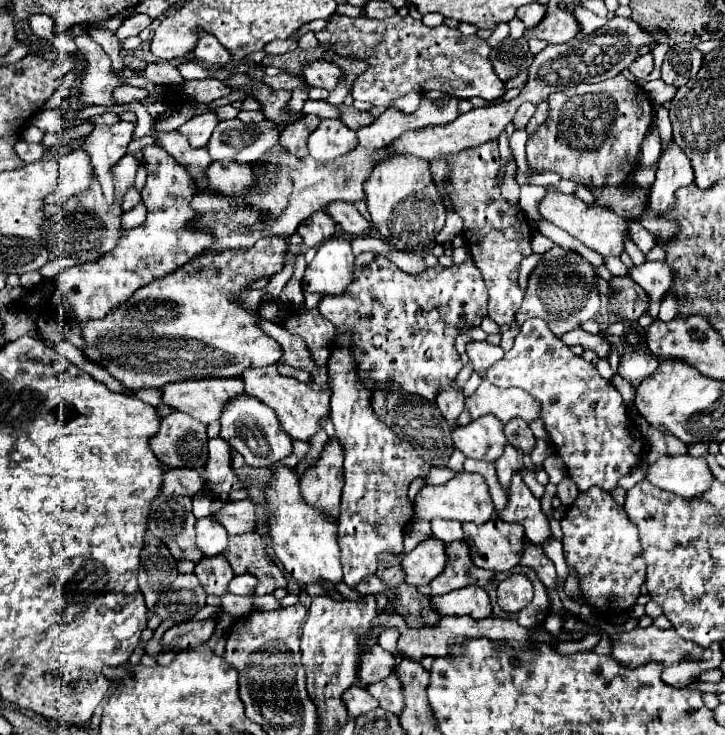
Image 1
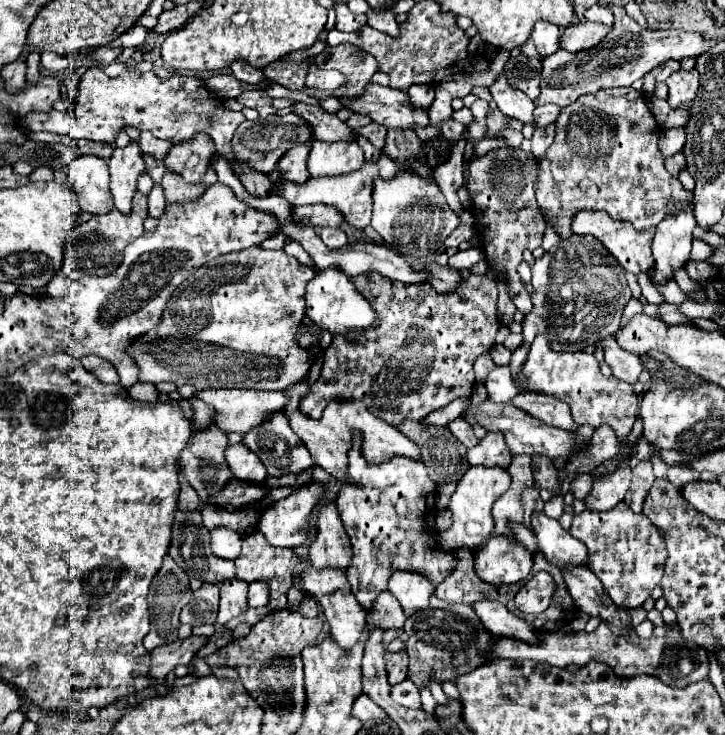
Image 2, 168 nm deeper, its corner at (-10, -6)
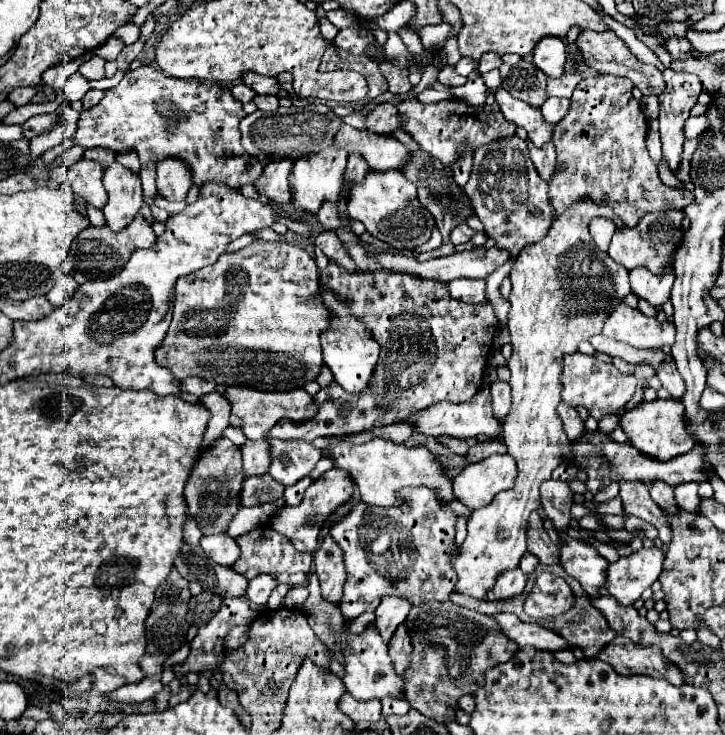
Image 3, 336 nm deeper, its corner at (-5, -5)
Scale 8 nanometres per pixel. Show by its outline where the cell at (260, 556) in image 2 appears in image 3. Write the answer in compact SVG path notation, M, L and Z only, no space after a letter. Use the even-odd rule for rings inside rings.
M260 527L256 531L250 531L246 535L236 537L242 555L238 561L232 565L234 571L244 575L246 579L254 579L258 575L272 575L278 583L288 583L288 585L304 585L310 577L312 569L312 553L300 553L294 549L294 545L288 539L282 539L276 531L270 531L270 527Z

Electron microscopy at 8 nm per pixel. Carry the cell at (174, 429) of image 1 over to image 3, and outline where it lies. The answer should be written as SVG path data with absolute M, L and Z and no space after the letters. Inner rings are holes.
M220 437L214 445L210 445L200 455L196 479L198 481L188 481L186 489L184 489L184 497L186 497L186 503L188 503L188 513L198 521L204 535L226 531L230 519L240 509L238 491L240 491L240 485L242 485L242 479L244 479L240 447L236 447L226 437Z

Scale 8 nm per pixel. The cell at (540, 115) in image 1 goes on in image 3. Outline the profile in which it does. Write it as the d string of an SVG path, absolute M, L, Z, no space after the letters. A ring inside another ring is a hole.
M528 141L528 151L530 151L530 159L532 159L532 163L536 165L536 169L538 169L538 173L542 175L542 179L550 179L550 175L552 175L552 171L554 171L554 167L556 167L556 153L554 153L554 143L550 141L546 147L540 147L540 149L536 149L534 147L534 143L530 143Z

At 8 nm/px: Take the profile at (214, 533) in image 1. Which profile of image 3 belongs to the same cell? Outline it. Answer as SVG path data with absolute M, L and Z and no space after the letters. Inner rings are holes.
M228 533L204 535L200 539L200 545L202 545L204 553L218 565L232 565L240 555L240 547L238 547L236 539L232 539Z

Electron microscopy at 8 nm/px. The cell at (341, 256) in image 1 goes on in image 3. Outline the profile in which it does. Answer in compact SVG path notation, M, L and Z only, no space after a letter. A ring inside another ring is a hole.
M322 287L320 297L322 297L322 305L330 311L330 325L332 325L328 331L324 331L320 335L324 363L330 367L334 381L340 387L344 387L348 393L360 393L370 383L370 375L372 375L376 361L378 361L380 345L376 343L372 331L366 329L364 321L360 321L356 315L352 315L352 311L350 311L352 301L350 299L340 297L330 287Z

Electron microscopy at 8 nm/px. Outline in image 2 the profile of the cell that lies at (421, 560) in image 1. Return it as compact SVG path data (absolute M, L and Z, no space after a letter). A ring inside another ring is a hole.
M395 572L387 584L387 590L399 600L405 616L411 616L427 608L435 588L417 572Z

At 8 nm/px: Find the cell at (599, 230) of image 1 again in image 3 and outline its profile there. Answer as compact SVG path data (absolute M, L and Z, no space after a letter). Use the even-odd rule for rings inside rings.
M668 211L666 215L646 215L646 219L642 219L642 223L638 223L638 227L632 227L632 229L630 227L616 227L614 237L610 241L608 255L616 263L626 267L628 271L638 265L644 265L652 273L662 273L666 263L672 259L682 235L684 235L682 223L684 223L682 211Z

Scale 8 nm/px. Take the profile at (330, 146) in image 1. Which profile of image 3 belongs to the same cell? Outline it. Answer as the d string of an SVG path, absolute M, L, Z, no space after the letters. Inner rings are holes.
M330 145L326 151L308 155L308 157L298 157L294 161L294 171L292 171L292 201L296 203L298 209L304 209L308 213L316 213L322 205L324 199L338 199L340 187L344 183L344 171L348 163L348 153L342 151L340 147Z

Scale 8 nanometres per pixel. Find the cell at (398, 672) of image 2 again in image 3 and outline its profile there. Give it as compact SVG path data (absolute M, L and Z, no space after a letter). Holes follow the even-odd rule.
M406 625L398 627L398 631L392 635L388 643L388 655L392 659L394 671L404 673L404 669L410 663L410 637L406 635Z

